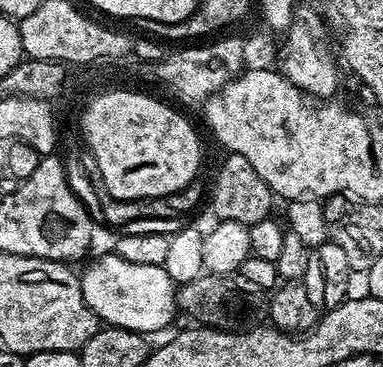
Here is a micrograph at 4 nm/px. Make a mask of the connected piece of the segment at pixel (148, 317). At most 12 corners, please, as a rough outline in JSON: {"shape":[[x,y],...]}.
{"shape":[[107,250],[81,272],[103,326],[159,332],[178,309],[169,270]]}

